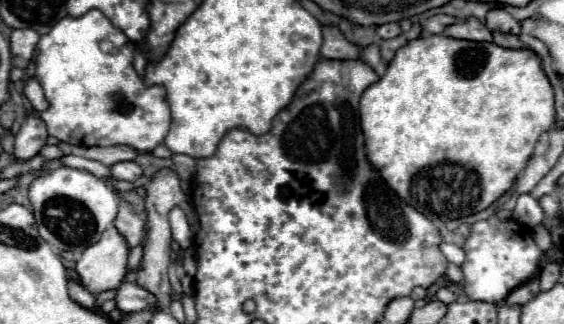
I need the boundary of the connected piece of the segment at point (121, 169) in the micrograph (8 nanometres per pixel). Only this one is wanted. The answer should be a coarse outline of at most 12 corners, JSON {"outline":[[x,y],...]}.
{"outline":[[134,161],[114,163],[110,167],[116,179],[136,181],[142,167]]}

